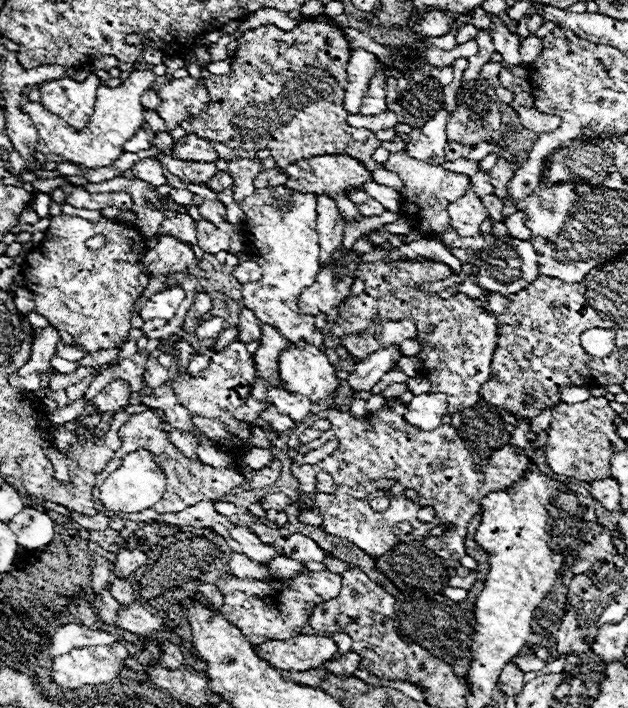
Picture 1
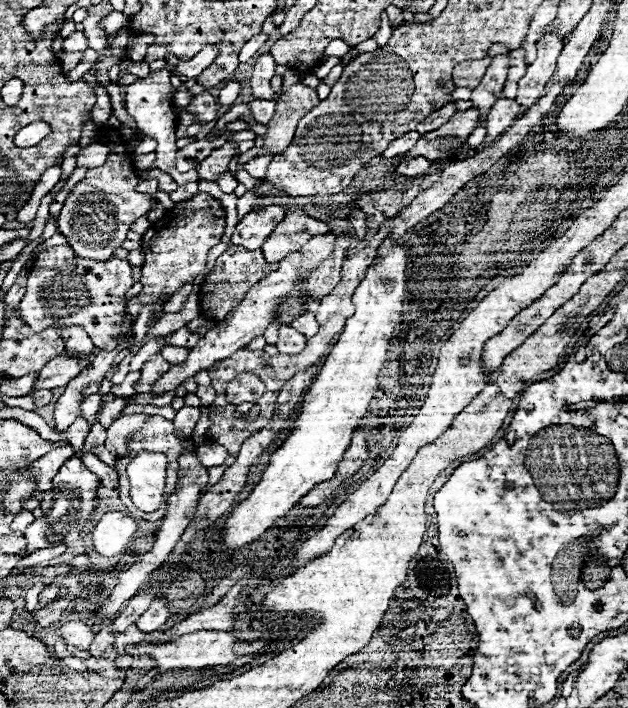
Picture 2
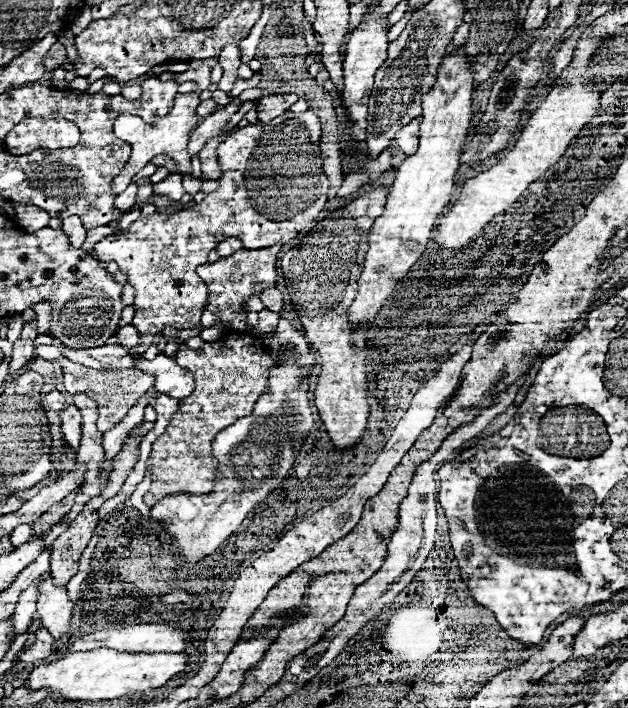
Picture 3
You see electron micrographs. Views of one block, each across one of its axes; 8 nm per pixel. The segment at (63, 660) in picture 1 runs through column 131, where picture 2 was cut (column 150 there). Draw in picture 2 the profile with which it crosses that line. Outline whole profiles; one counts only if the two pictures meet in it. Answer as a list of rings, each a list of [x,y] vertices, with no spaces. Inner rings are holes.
[[[200,630],[194,634],[180,636],[174,642],[162,642],[162,644],[152,644],[152,654],[150,658],[158,664],[160,672],[176,670],[176,668],[204,668],[204,666],[222,666],[222,664],[232,664],[236,658],[260,652],[266,646],[262,640],[252,640],[252,642],[240,642],[236,636],[230,632],[220,632],[220,630]]]

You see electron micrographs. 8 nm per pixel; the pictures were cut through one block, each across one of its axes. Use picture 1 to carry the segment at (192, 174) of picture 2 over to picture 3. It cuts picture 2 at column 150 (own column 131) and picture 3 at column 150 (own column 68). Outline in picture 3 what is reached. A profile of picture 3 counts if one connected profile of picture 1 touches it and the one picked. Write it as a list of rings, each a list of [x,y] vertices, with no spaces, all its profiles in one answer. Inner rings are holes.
[[[188,92],[188,94],[176,94],[174,96],[174,106],[172,110],[164,116],[164,118],[158,118],[158,122],[154,124],[146,124],[142,122],[142,118],[138,116],[130,116],[130,114],[122,114],[118,120],[114,120],[114,134],[118,138],[122,138],[124,142],[130,142],[132,146],[132,156],[130,160],[126,162],[126,166],[122,168],[122,172],[118,174],[118,178],[114,178],[112,182],[112,190],[116,194],[124,192],[128,184],[132,184],[132,178],[158,154],[166,154],[170,156],[176,166],[178,166],[178,172],[182,176],[188,176],[192,172],[192,166],[190,166],[190,154],[186,150],[188,146],[188,138],[192,134],[192,128],[198,126],[198,114],[196,114],[196,108],[198,108],[200,100],[198,100],[198,94],[194,92]]]

